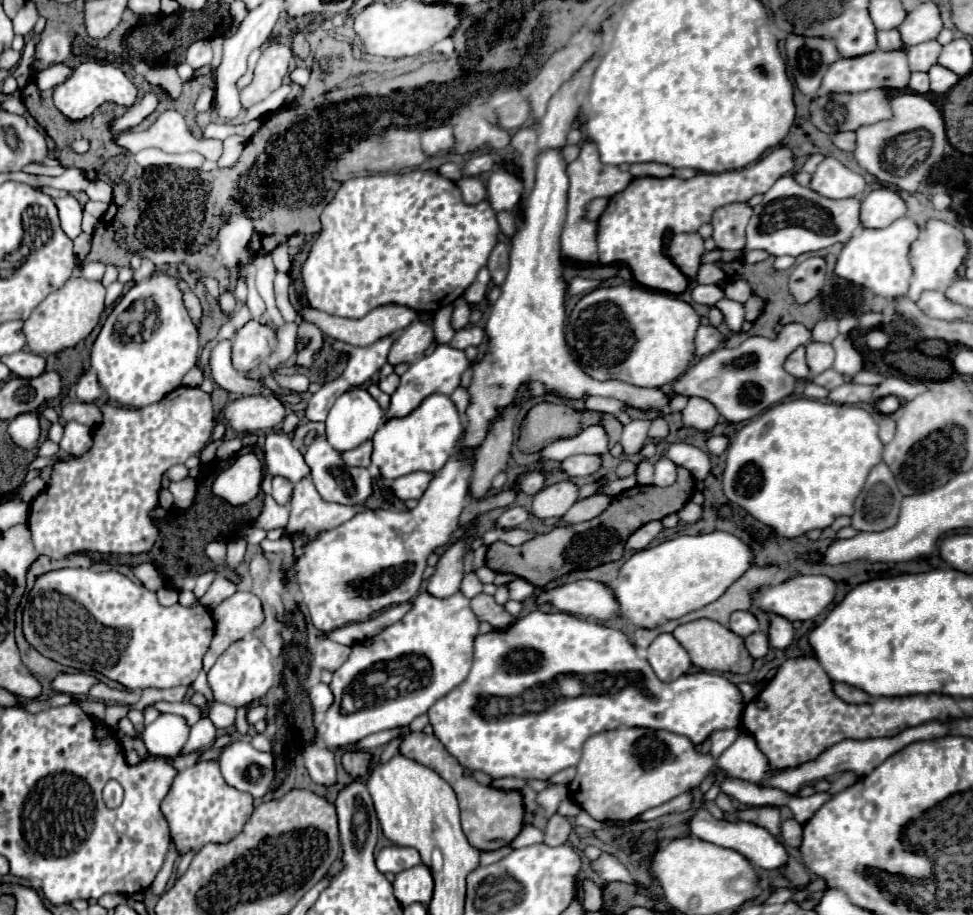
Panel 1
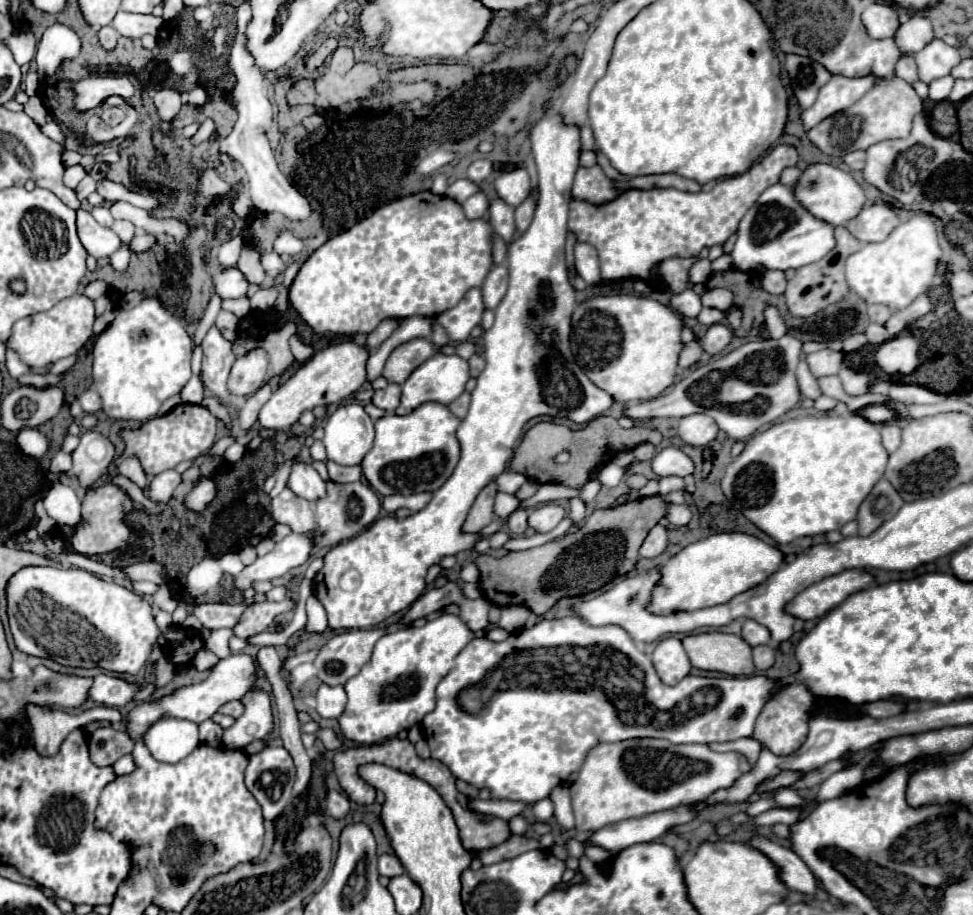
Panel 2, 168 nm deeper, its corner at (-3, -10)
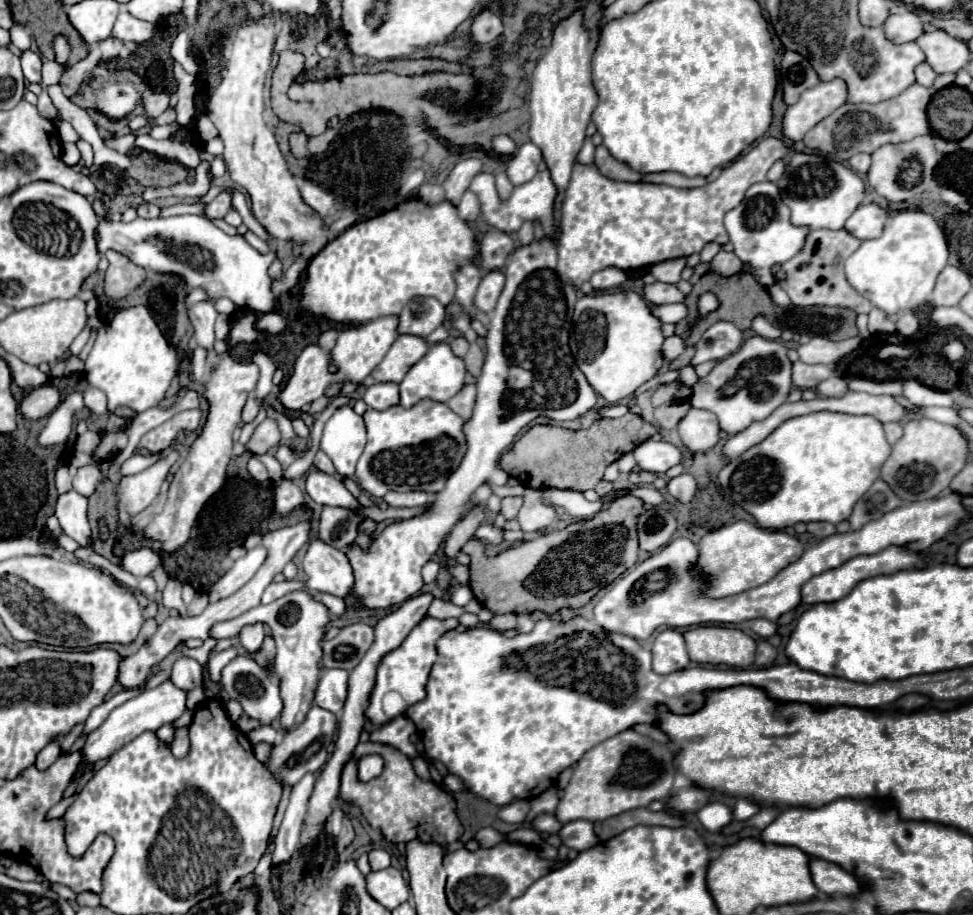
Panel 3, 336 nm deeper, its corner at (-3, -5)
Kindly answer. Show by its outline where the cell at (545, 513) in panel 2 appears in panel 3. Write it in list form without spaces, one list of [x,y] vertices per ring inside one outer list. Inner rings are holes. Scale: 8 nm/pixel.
[[[525,488],[523,500],[525,502],[523,502],[519,516],[517,516],[523,532],[539,532],[539,530],[545,530],[547,526],[553,524],[553,520],[557,516],[555,508],[541,500],[541,490]]]

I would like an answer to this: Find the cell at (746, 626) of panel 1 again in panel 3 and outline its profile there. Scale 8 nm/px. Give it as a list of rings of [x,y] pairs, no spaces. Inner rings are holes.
[[[749,620],[747,626],[759,636],[759,638],[769,638],[777,632],[777,624],[769,622],[769,620]]]

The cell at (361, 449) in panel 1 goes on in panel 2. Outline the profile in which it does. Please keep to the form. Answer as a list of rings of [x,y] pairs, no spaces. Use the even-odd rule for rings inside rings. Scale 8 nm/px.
[[[327,461],[327,471],[329,471],[331,481],[335,481],[335,483],[353,483],[353,481],[359,481],[363,477],[359,465],[341,467],[341,465],[335,465],[333,461]]]

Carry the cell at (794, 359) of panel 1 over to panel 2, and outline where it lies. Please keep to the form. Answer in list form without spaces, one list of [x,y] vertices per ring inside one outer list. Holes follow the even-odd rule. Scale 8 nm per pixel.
[[[803,359],[797,367],[797,381],[799,381],[799,391],[803,397],[809,397],[809,399],[821,397],[821,389],[817,385],[817,379],[811,375],[811,371],[807,369],[807,363]]]

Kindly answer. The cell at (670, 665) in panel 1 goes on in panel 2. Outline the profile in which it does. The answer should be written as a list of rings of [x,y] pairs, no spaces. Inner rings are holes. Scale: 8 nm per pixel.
[[[677,637],[661,639],[651,655],[651,661],[653,665],[657,665],[657,675],[665,685],[679,683],[691,671],[689,657],[683,649],[681,639]]]

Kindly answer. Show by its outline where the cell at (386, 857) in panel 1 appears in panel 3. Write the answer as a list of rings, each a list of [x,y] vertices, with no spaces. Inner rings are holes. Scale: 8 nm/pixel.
[[[375,848],[369,852],[369,864],[373,870],[383,870],[391,866],[391,854],[383,848]]]

